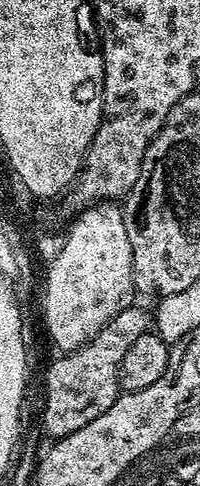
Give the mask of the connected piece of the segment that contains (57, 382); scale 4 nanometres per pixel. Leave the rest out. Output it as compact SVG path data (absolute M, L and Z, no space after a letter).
M133 303L127 309L118 311L118 315L111 317L106 323L106 327L102 327L102 331L98 331L98 335L92 338L87 345L65 352L49 367L48 390L44 393L44 429L49 433L49 438L59 439L78 431L78 427L86 427L86 423L90 423L90 419L98 419L98 415L102 415L102 411L106 411L115 403L121 392L122 355L126 355L130 343L134 343L134 339L138 339L138 335L149 332L150 329L150 313L139 309L138 305Z

